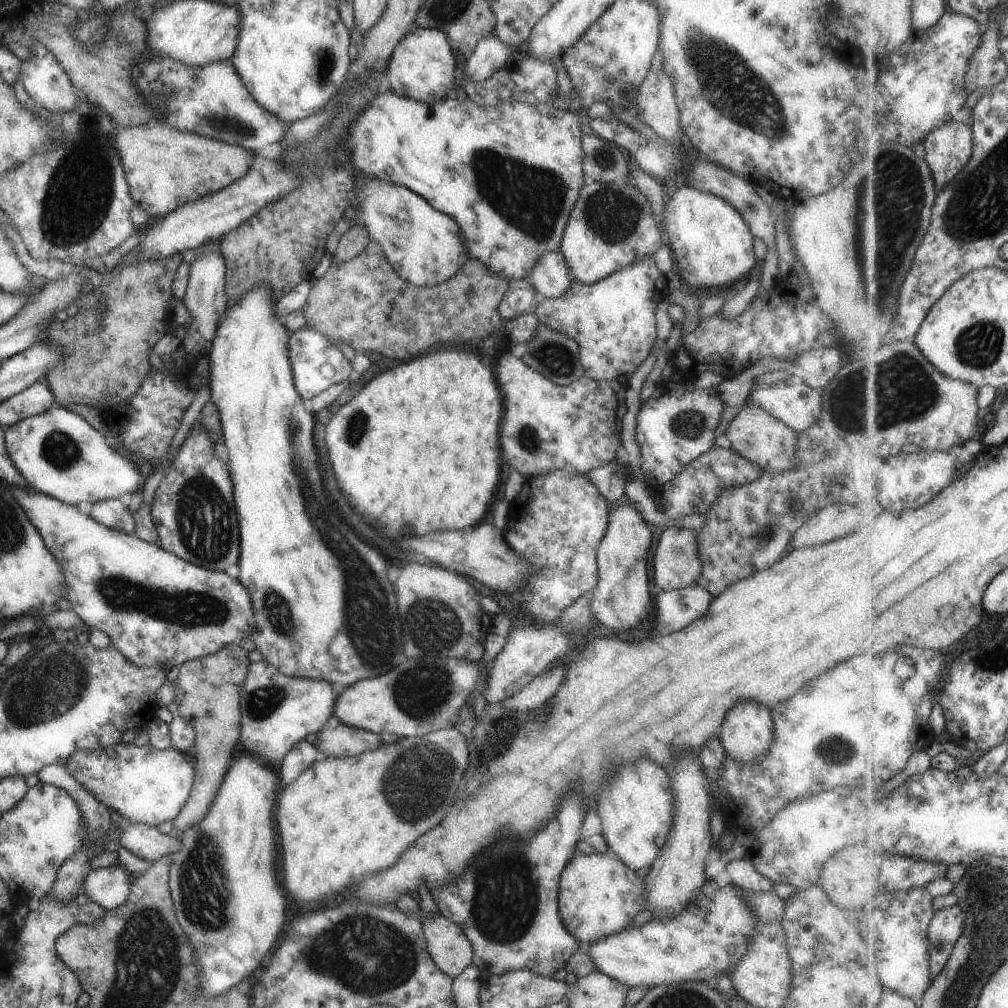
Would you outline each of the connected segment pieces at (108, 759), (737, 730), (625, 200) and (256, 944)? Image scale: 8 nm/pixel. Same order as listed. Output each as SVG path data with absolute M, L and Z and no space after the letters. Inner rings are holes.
M119 743L105 750L77 750L64 764L71 778L87 790L105 809L113 810L130 823L155 827L171 821L181 810L192 790L194 780L193 761L185 753L170 748L155 750L151 746L135 746L133 743Z
M739 701L724 714L717 740L728 758L739 763L757 763L767 755L772 744L772 733L772 718L766 706L753 701Z
M615 179L612 183L592 181L584 184L578 190L577 198L572 204L555 251L561 254L566 264L567 274L571 279L582 285L590 285L605 278L614 270L630 265L630 262L635 259L649 257L663 243L663 240L664 236L659 228L659 222L650 208L647 198L637 188L621 179Z
M234 753L225 772L225 776L223 776L223 782L221 782L221 786L217 788L217 794L213 796L213 800L211 800L211 804L209 804L207 808L207 814L205 814L199 822L195 822L193 826L189 826L187 832L183 832L183 834L179 836L178 840L179 844L181 844L179 850L169 855L168 886L172 899L174 916L175 920L177 920L177 924L179 924L179 928L181 928L181 932L183 932L183 936L189 940L189 944L191 944L195 956L197 956L199 982L197 982L195 988L201 992L203 998L215 998L226 994L237 982L241 982L243 978L248 978L251 974L256 974L263 965L264 960L272 952L272 949L278 941L278 937L282 933L284 924L287 922L288 918L287 914L285 914L287 900L285 900L283 890L281 890L279 884L277 884L275 866L273 866L273 860L275 860L273 804L275 804L275 798L279 788L278 778L276 777L273 767L265 765L259 758L253 758L251 754Z

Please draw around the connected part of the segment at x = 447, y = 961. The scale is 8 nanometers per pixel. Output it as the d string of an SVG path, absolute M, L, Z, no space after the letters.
M441 914L432 919L418 916L424 938L425 950L435 967L451 979L470 966L472 947L459 926L446 920Z

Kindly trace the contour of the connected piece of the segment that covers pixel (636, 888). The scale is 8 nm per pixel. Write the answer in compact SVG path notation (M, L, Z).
M609 850L571 858L558 879L556 908L565 930L578 940L580 947L627 927L643 910L641 875L619 860L613 860Z

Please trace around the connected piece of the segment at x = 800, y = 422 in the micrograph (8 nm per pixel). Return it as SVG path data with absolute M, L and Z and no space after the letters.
M792 377L789 385L752 388L746 404L758 406L796 433L811 426L819 416L821 391Z

